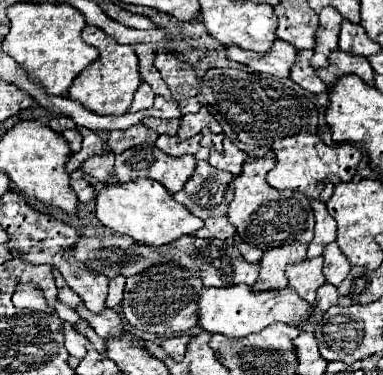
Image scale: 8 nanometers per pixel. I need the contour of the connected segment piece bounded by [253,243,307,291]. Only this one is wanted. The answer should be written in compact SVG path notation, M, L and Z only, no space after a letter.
M289 243L285 247L275 247L263 253L261 259L261 273L257 283L253 285L255 291L269 291L269 289L283 289L287 285L285 267L295 261L303 261L307 255L305 243Z

